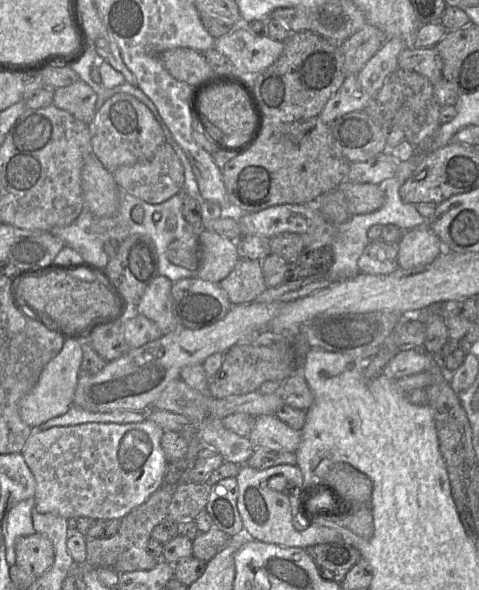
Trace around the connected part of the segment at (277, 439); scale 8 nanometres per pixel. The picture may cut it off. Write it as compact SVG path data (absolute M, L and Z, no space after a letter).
M275 415L257 416L248 438L254 448L293 453L301 442L300 431L290 428Z

